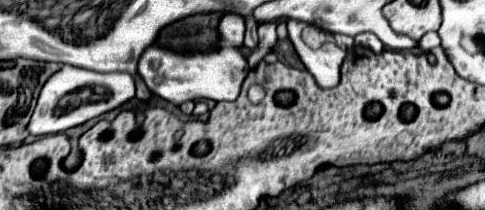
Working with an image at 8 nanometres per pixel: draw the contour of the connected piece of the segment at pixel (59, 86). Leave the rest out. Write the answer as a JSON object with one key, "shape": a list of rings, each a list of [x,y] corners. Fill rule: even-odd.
{"shape":[[[63,65],[43,85],[37,99],[37,107],[27,125],[27,131],[35,137],[63,133],[69,127],[81,125],[93,117],[103,115],[105,111],[121,107],[125,101],[133,97],[135,97],[135,83],[129,73],[97,73],[73,65]]]}

